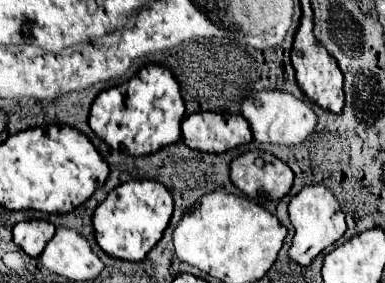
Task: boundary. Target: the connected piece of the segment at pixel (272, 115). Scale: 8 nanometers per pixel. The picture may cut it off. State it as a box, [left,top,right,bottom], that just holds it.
[241,90,317,146]

